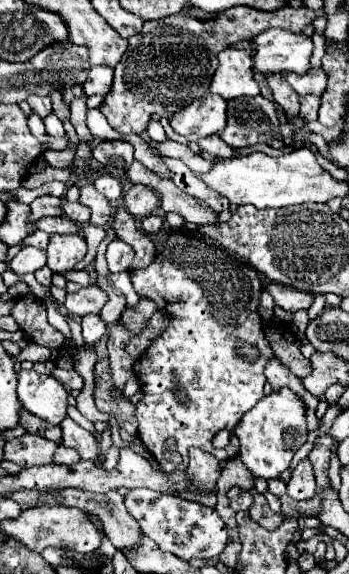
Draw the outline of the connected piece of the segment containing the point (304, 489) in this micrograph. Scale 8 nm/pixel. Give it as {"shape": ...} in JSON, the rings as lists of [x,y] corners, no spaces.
{"shape":[[[304,458],[296,468],[288,482],[288,496],[294,500],[306,500],[316,494],[316,480],[312,472],[312,464],[308,458]]]}

